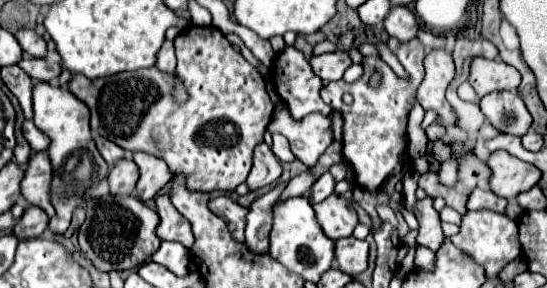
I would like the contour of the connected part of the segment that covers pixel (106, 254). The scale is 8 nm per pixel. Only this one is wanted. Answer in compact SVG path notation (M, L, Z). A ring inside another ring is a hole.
M103 196L99 200L93 200L87 206L87 218L79 228L79 246L83 254L95 264L101 272L111 270L127 270L141 266L161 244L161 240L155 234L155 228L159 224L159 216L155 210L145 206L135 196Z

